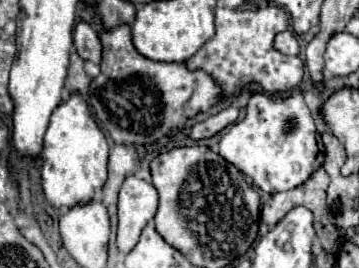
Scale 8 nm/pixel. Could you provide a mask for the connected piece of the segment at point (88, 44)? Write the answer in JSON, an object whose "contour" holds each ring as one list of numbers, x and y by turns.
{"contour":[[81,21,75,27,73,41,75,41,75,47,77,47,79,57,83,57,85,61,91,61,91,63,101,63,103,45,101,45,101,39,99,39,97,31,89,23]]}

